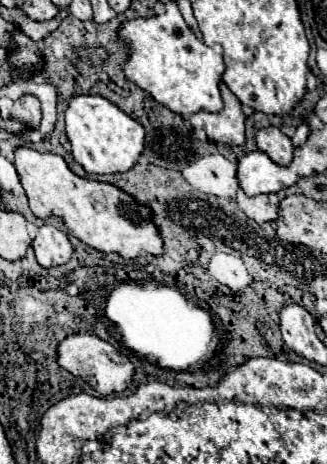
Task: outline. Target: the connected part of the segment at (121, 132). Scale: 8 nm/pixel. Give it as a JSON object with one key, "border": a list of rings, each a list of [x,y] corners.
{"border":[[[75,96],[65,112],[65,134],[71,142],[71,154],[87,174],[127,172],[143,152],[145,130],[121,108],[103,96]]]}

